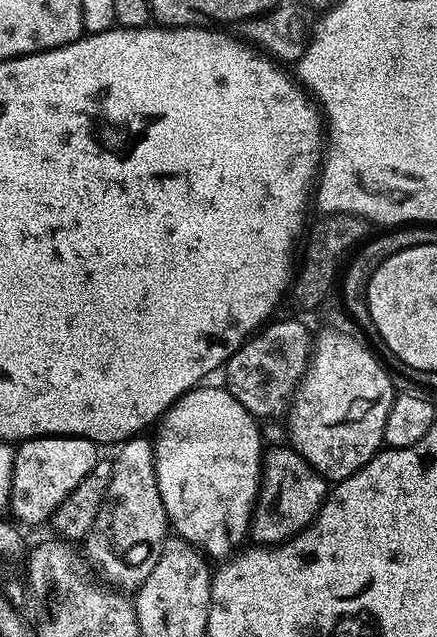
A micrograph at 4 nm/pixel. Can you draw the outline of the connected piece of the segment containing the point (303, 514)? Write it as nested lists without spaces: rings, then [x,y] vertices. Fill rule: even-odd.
[[[287,445],[277,450],[269,449],[264,456],[260,492],[252,518],[251,541],[261,547],[279,546],[280,543],[295,538],[316,519],[330,493],[329,483],[324,475]]]

